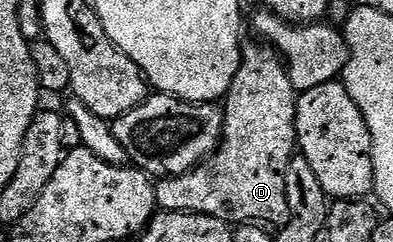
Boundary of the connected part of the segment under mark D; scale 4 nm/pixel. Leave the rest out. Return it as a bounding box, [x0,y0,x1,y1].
[154,43,298,226]

